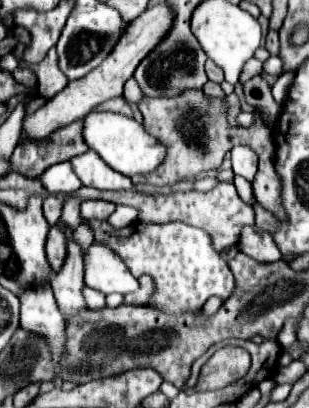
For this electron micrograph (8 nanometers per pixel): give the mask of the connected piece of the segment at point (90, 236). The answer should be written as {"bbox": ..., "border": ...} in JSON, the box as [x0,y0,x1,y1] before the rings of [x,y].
{"bbox":[74,224,94,250],"border":[[[80,224],[76,230],[74,230],[74,240],[78,240],[78,244],[82,246],[82,250],[86,250],[92,242],[94,242],[94,232],[88,224]]]}

